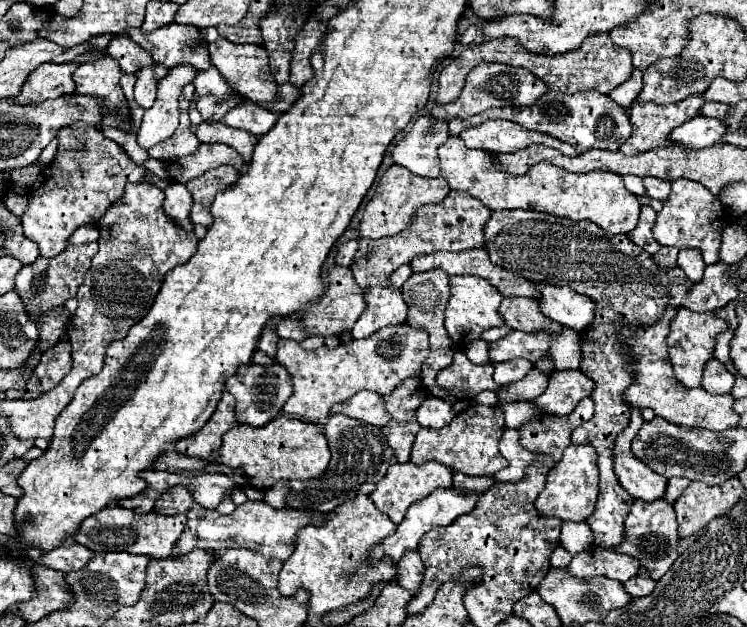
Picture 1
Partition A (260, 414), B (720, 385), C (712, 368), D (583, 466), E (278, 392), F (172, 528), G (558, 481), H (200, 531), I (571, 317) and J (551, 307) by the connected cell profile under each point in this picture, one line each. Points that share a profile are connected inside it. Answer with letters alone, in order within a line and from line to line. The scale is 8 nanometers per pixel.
A E
B C
D G
F
H
I J

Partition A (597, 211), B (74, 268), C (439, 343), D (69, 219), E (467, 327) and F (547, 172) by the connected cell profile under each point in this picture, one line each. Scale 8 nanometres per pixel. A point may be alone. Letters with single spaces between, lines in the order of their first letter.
A F
B
C
D
E

